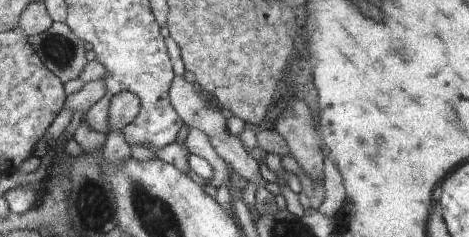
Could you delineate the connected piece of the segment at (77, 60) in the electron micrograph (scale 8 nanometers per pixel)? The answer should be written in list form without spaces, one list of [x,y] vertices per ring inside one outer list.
[[[54,22],[48,31],[28,37],[37,55],[62,81],[79,78],[86,64],[84,42],[65,22]]]

